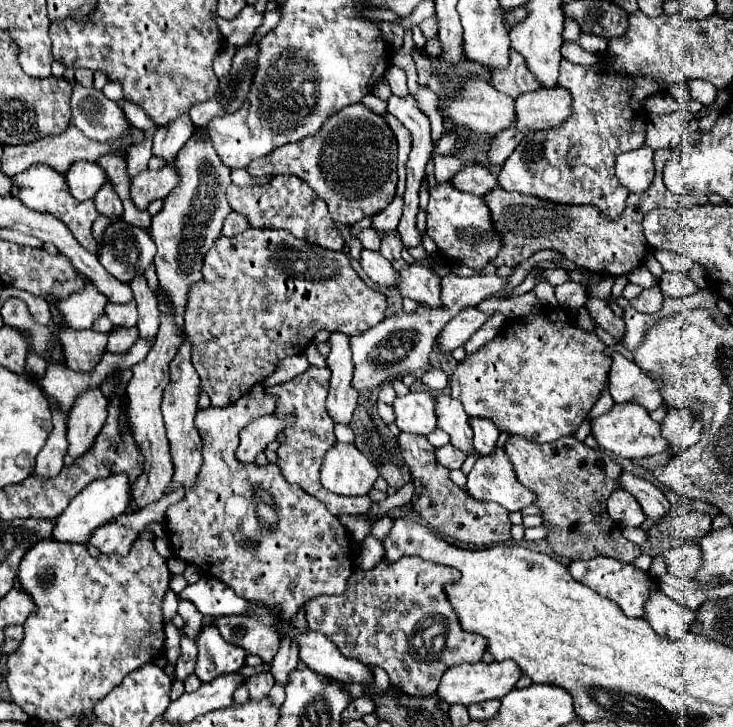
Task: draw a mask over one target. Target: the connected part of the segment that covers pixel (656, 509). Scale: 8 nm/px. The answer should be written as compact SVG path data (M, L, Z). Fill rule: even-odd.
M628 472L620 474L618 488L620 490L624 488L626 492L630 492L640 502L644 514L650 516L654 522L658 522L670 508L668 500L662 496L662 492L652 482L644 480L644 478L638 478L634 474L628 474Z

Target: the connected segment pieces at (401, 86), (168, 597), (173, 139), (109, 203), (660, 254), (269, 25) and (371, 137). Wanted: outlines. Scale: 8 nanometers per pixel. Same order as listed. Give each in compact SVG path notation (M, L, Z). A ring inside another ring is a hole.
M390 64L388 70L386 70L386 74L384 74L384 78L388 80L394 96L404 96L408 92L408 88L406 88L406 74L398 66Z
M169 587L163 600L162 611L164 614L164 624L168 622L175 614L177 614L178 609L178 598L176 594Z
M188 114L176 118L176 122L170 122L164 128L158 128L156 134L154 134L152 154L162 158L164 162L172 162L172 158L176 158L176 154L190 140L192 128L194 128L194 124L190 122Z
M110 180L100 188L100 192L96 192L94 202L96 202L96 210L100 214L104 214L104 216L122 214L122 200L118 198L118 194L116 194L116 190L114 190Z
M656 250L654 258L660 262L660 266L666 272L688 272L694 264L690 258L676 254L676 252L668 252L668 250Z
M280 6L274 10L274 12L266 12L264 14L264 24L256 30L256 32L260 32L260 34L266 34L266 32L270 32L278 22L280 22L280 18L282 18L282 12L280 12Z
M352 104L334 114L320 134L304 138L296 144L280 146L264 158L256 158L248 172L252 176L264 174L294 174L310 184L310 188L328 202L330 216L346 226L360 218L386 208L396 194L398 146L390 126L382 116L368 110L364 104Z

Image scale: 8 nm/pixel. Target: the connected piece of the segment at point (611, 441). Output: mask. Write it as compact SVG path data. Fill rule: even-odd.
M624 402L624 404L614 404L610 412L598 416L592 422L592 434L596 438L596 442L612 452L618 458L628 458L628 460L638 460L638 458L646 458L646 456L654 456L660 454L668 448L668 442L662 438L660 434L660 424L654 422L648 412L634 404L634 402Z

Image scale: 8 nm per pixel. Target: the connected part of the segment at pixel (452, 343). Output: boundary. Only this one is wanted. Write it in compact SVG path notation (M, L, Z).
M466 308L462 310L456 318L452 318L452 322L448 322L448 326L444 326L444 330L438 334L436 338L436 348L442 354L450 354L452 350L456 350L458 346L464 346L464 342L488 320L486 314L478 312L476 308Z

